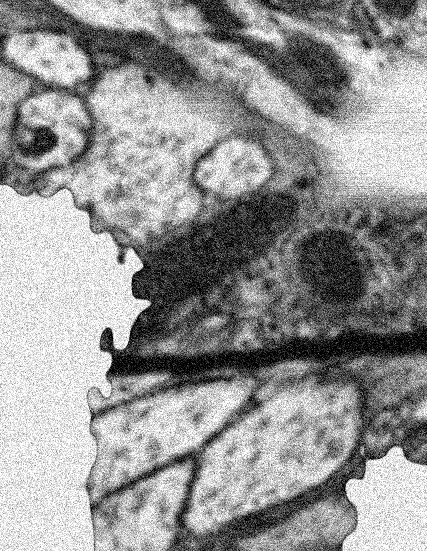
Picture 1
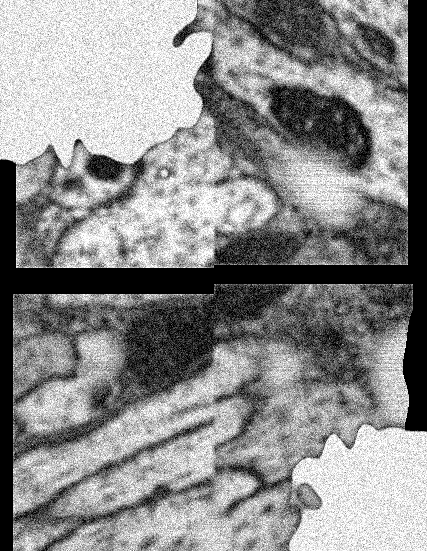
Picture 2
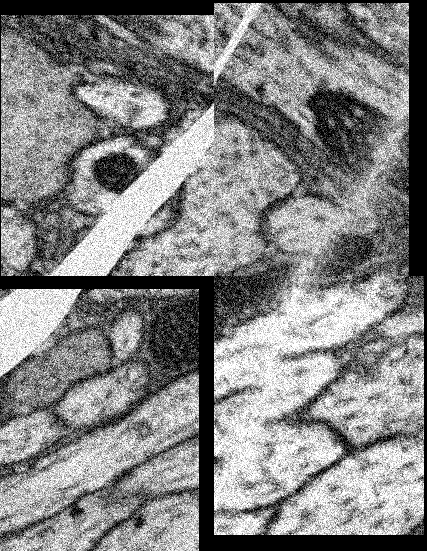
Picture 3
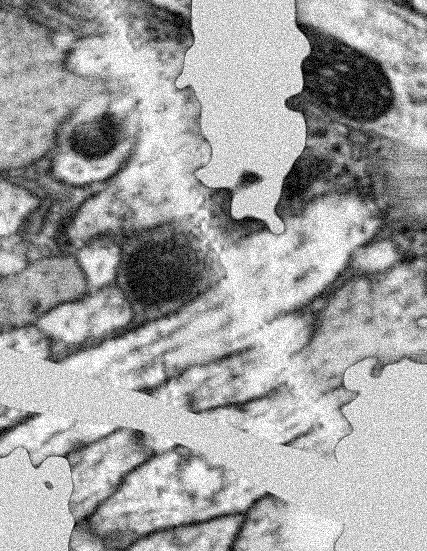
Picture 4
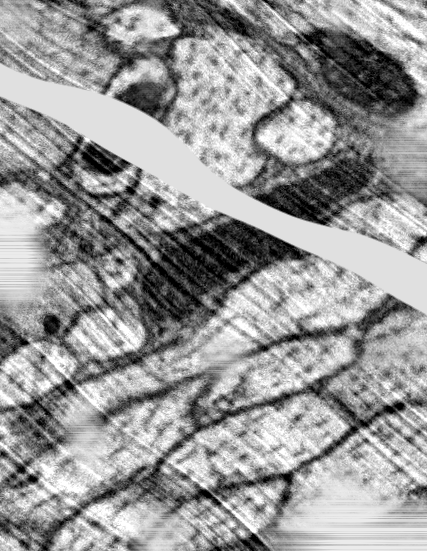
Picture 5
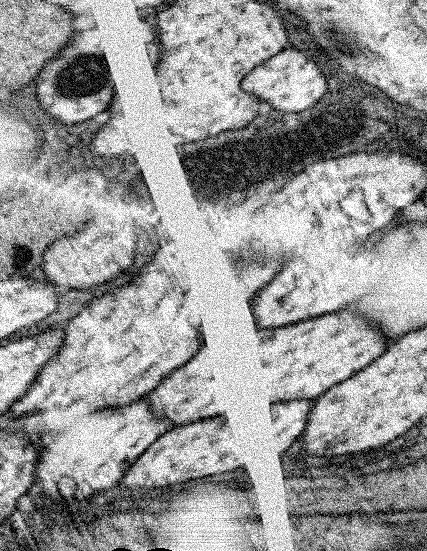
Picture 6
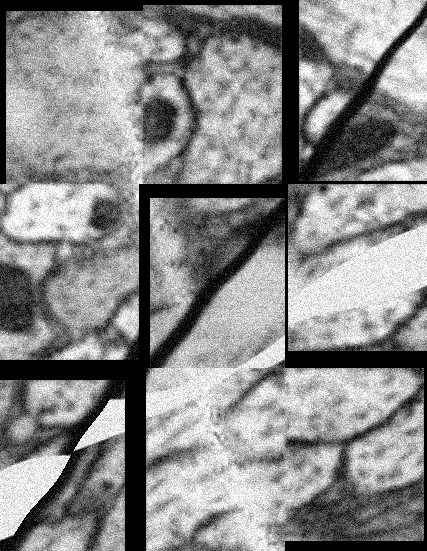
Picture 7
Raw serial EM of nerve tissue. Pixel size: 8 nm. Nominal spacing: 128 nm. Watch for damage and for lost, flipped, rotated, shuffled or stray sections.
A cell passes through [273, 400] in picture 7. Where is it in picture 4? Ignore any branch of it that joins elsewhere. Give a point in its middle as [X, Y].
[225, 474]

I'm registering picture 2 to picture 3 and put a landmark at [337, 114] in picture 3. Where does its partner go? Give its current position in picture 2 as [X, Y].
[290, 95]

